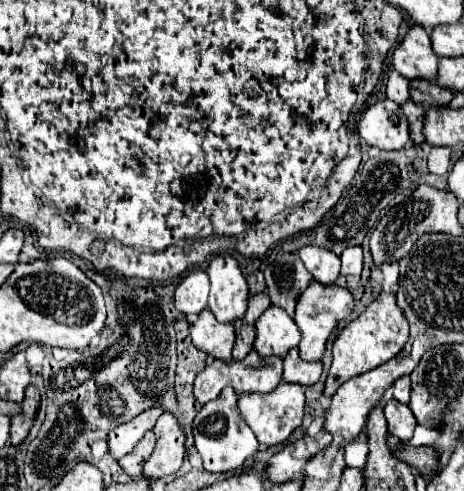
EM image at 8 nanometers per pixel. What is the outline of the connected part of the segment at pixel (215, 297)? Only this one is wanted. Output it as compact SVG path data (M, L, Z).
M219 253L209 261L207 275L211 279L209 309L221 323L233 323L247 311L249 287L235 257Z

